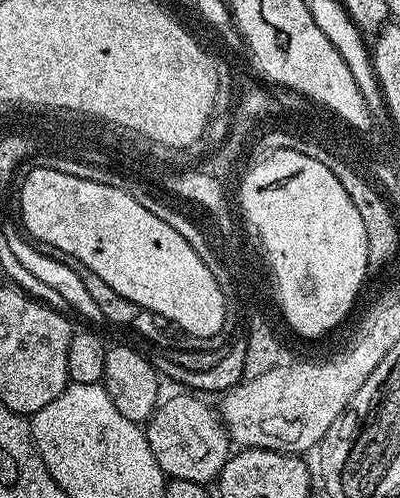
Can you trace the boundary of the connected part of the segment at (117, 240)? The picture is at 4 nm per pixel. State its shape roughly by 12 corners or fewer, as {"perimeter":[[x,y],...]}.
{"perimeter":[[38,168],[21,227],[190,338],[228,313],[200,255],[129,192]]}

